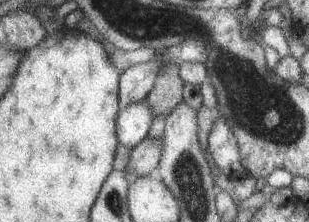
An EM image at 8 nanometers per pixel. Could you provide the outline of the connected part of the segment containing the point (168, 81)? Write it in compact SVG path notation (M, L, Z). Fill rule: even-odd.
M178 64L165 65L159 70L152 90L144 100L150 105L153 118L156 115L165 116L183 100L183 80L179 77Z

